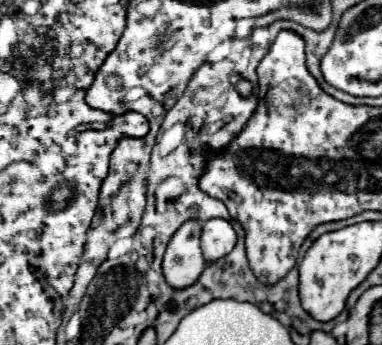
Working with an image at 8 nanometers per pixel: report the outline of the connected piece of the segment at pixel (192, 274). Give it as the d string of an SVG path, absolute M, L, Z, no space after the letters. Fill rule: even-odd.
M188 220L178 228L178 232L168 242L162 272L166 282L176 290L184 290L196 284L206 268L200 250L200 230L202 230L200 222Z

